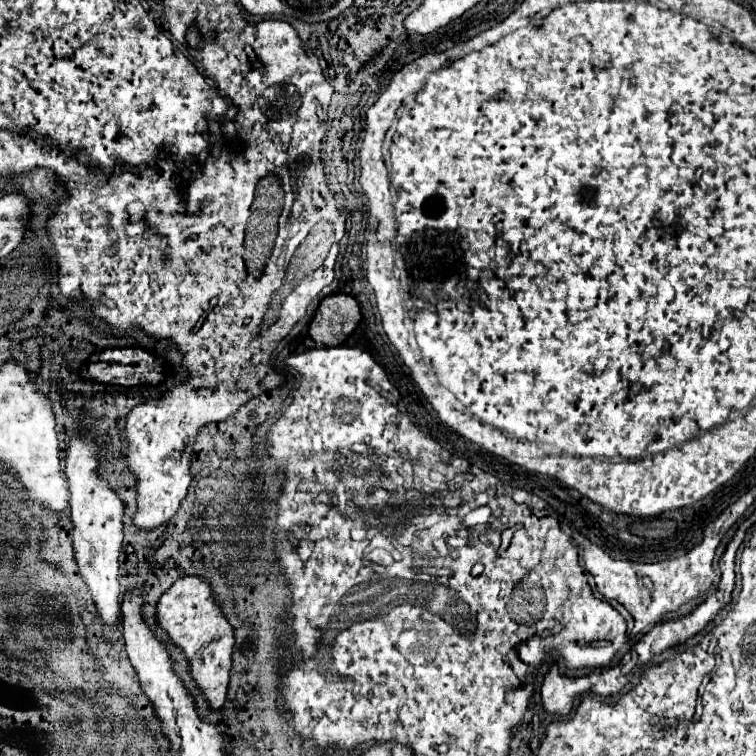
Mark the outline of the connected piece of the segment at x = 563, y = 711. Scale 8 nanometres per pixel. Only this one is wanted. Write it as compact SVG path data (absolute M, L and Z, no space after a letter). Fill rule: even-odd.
M552 667L542 683L540 695L544 709L550 715L568 715L572 711L572 701L584 694L585 690L584 681L560 675L558 669Z

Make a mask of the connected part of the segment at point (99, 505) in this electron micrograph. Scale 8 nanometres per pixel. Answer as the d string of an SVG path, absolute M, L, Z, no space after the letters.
M92 435L74 437L70 441L68 457L66 457L66 477L70 489L70 519L72 519L72 547L74 559L78 563L78 571L88 585L98 619L104 627L116 631L122 623L120 601L118 601L118 571L120 571L120 551L122 551L122 513L124 505L110 489L108 481L96 475L98 459L96 459L96 443Z

